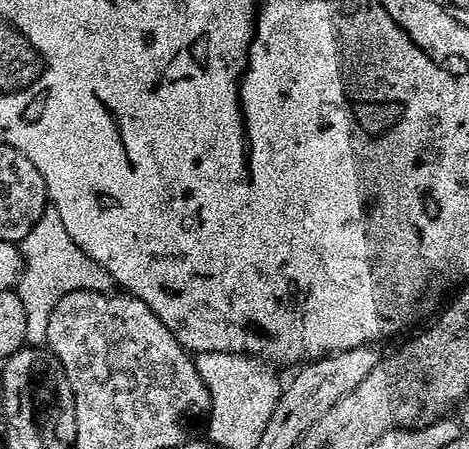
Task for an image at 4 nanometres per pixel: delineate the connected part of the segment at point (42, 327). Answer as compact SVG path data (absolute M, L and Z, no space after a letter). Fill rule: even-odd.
M48 209L40 217L40 221L36 221L36 225L32 225L32 231L28 233L28 237L24 237L21 241L20 250L22 274L18 277L16 290L20 301L24 301L24 313L28 321L24 333L26 343L31 347L41 347L45 344L48 317L56 301L60 301L60 297L73 291L110 293L115 290L115 281L106 272L104 265L92 261L92 257L88 257L88 253L84 253L84 249L80 249L80 245L72 241L72 237L68 237L68 229L64 229L64 221L60 221L60 213L52 209Z

